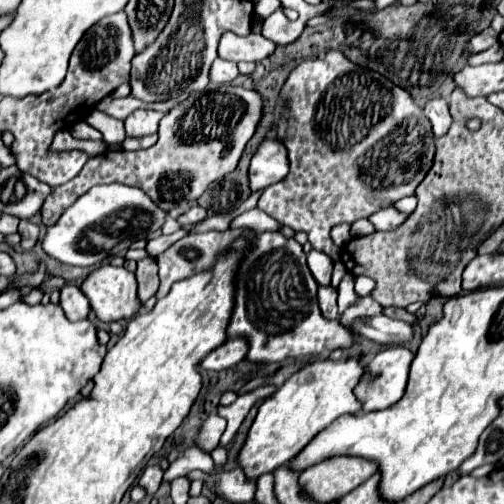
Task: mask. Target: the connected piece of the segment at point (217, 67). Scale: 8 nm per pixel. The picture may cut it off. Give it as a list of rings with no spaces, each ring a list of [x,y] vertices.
[[[217,57],[211,65],[211,81],[213,83],[231,83],[239,75],[235,63],[225,63]]]

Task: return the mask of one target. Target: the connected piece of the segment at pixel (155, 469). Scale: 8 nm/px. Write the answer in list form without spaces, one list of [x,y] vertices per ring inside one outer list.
[[[153,465],[153,467],[147,467],[139,479],[139,485],[147,489],[147,495],[153,495],[155,489],[159,487],[161,483],[161,477],[163,477],[163,469],[161,465]]]

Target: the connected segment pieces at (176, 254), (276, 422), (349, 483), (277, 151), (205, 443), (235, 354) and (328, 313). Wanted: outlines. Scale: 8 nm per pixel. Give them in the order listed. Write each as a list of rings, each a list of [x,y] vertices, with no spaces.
[[[227,229],[227,231],[209,231],[209,233],[193,233],[187,235],[183,239],[179,239],[177,243],[173,243],[167,251],[163,251],[157,257],[157,265],[159,265],[159,279],[161,279],[161,287],[157,291],[157,299],[163,299],[163,295],[169,293],[171,285],[179,279],[191,277],[195,273],[201,273],[205,269],[211,269],[217,261],[217,257],[223,251],[229,251],[231,245],[243,235],[245,229]]]
[[[359,359],[347,361],[315,361],[293,373],[271,397],[267,397],[247,433],[247,439],[237,453],[237,463],[247,479],[257,479],[263,473],[271,473],[277,467],[293,459],[319,431],[331,425],[345,413],[357,413],[361,409],[359,399],[353,395],[363,367]]]
[[[335,457],[335,459],[321,461],[321,463],[305,469],[299,475],[299,485],[303,489],[301,493],[307,493],[307,497],[311,497],[311,501],[315,501],[315,503],[331,503],[331,501],[339,501],[343,495],[351,493],[355,487],[359,487],[363,481],[367,481],[375,471],[377,471],[377,463],[373,463],[369,459]]]
[[[265,139],[251,159],[249,185],[251,191],[263,191],[275,181],[281,181],[289,171],[287,151],[277,139]]]
[[[211,413],[211,415],[205,419],[203,427],[201,427],[201,433],[199,433],[199,437],[197,437],[197,445],[199,445],[205,453],[209,453],[209,451],[219,443],[225,427],[227,427],[227,421],[225,421],[223,417],[219,417],[217,413]]]
[[[243,337],[227,339],[223,345],[213,349],[211,353],[207,353],[201,359],[199,367],[211,369],[211,371],[223,371],[223,369],[229,369],[229,367],[237,365],[239,361],[243,361],[245,355],[247,355],[247,341],[243,341]]]
[[[333,285],[319,287],[319,307],[323,309],[325,317],[339,317],[339,313],[337,313],[337,289]]]

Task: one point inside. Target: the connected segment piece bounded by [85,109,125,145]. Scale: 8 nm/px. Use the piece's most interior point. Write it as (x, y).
(112, 129)

